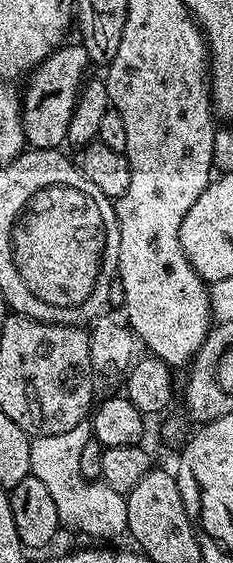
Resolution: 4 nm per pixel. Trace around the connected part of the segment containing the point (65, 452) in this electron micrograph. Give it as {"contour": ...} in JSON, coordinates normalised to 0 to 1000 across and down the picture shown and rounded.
{"contour":[[[382,746],[348,748],[296,766],[172,774],[133,782],[133,845],[189,858],[236,888],[253,927],[412,957],[489,957],[549,943],[545,890],[528,877],[464,865],[433,851],[378,854],[343,838],[348,796],[395,780]]]}

